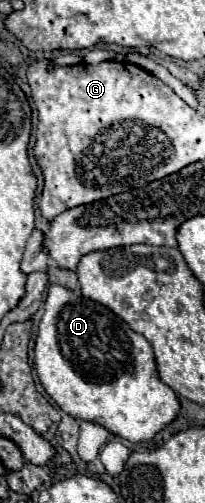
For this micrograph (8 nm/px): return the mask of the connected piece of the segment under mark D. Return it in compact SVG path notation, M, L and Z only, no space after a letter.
M60 284L48 286L44 316L40 320L38 336L34 342L34 366L40 384L66 414L80 420L96 422L112 434L130 442L150 440L168 422L172 422L180 410L180 402L174 390L158 378L152 346L148 344L148 340L142 334L134 332L106 306L84 298L80 292L74 292Z

